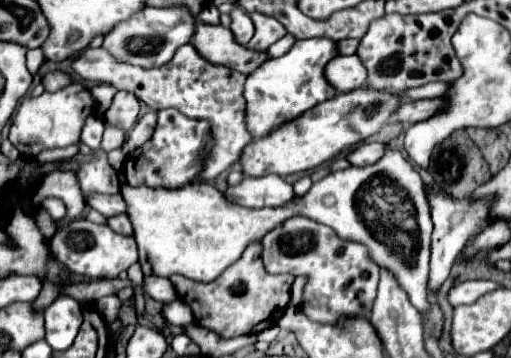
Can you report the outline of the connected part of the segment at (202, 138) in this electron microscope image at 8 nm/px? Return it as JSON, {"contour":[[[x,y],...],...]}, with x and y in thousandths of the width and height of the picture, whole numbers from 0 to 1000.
{"contour":[[[319,304],[307,316],[307,355],[295,388],[276,405],[264,427],[245,444],[241,478],[249,511],[256,522],[323,522],[323,528],[350,528],[386,494],[386,472],[393,472],[393,450],[401,427],[409,427],[409,344],[405,338],[374,338],[346,304]]]}

